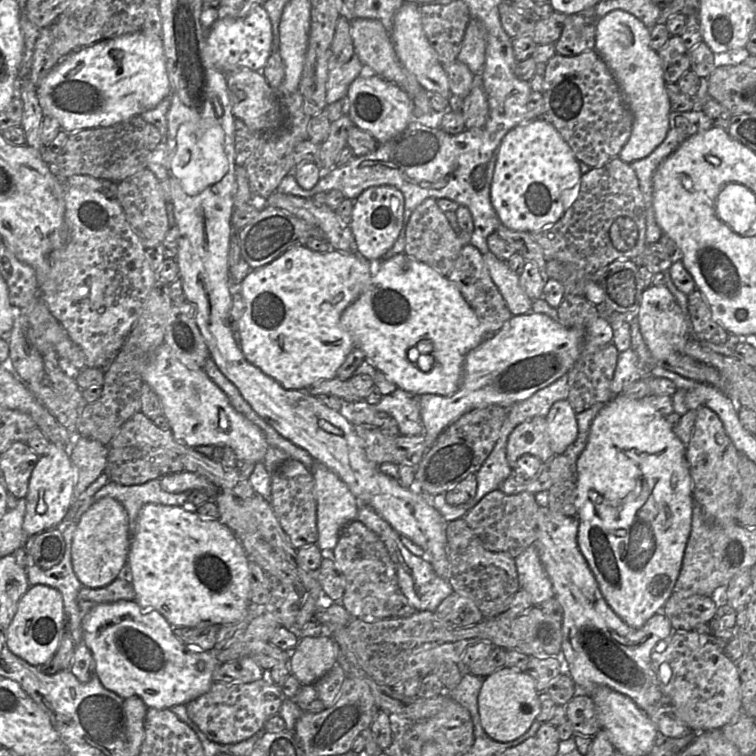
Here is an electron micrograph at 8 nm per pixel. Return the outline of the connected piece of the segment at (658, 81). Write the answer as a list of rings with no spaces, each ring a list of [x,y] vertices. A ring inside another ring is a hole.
[[[613,10],[596,19],[594,50],[612,72],[622,99],[633,116],[631,134],[618,154],[629,164],[648,156],[664,140],[669,129],[671,102],[665,90],[658,53],[651,47],[650,29],[623,10]]]

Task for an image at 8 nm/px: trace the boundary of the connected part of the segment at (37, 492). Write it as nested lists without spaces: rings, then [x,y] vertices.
[[[50,443],[48,452],[39,457],[29,479],[28,492],[25,496],[26,513],[23,520],[23,530],[28,536],[56,528],[72,503],[75,483],[76,468],[69,451]]]

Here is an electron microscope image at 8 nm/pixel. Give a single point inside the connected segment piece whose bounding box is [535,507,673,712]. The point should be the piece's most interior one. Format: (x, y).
(598, 648)

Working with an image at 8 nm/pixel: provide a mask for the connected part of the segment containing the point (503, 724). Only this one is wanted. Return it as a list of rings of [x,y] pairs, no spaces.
[[[502,667],[484,678],[478,707],[481,725],[487,735],[498,742],[511,742],[522,736],[537,720],[541,711],[535,681],[525,671]]]

